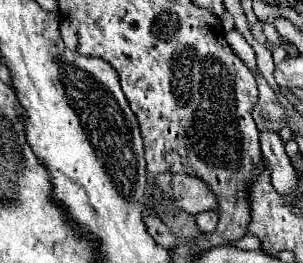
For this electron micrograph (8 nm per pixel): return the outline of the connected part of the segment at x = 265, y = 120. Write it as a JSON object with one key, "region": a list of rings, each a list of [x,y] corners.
{"region":[[[257,72],[255,74],[255,82],[259,88],[259,102],[253,108],[253,118],[259,130],[273,130],[277,132],[281,126],[287,126],[287,118],[285,118],[285,110],[279,106],[271,86],[267,84],[267,80]]]}

